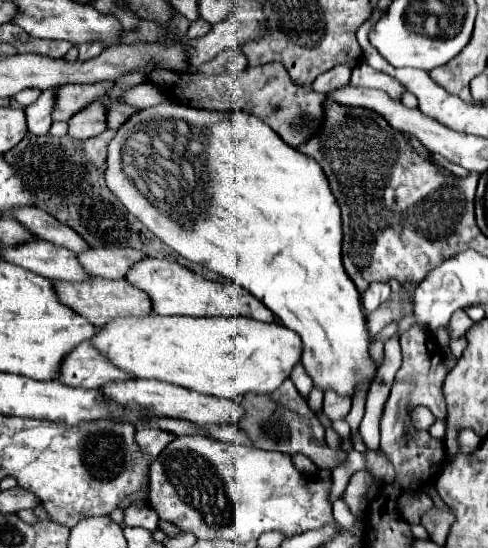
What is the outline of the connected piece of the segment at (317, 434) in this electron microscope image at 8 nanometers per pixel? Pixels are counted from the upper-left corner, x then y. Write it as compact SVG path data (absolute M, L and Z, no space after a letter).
M286 379L272 395L244 395L240 403L246 409L246 417L244 421L240 421L240 427L248 433L252 445L288 455L304 453L320 469L332 469L346 461L346 455L342 457L342 453L336 453L326 445L324 427L320 425L318 417L308 409L306 399L302 399L290 379Z

